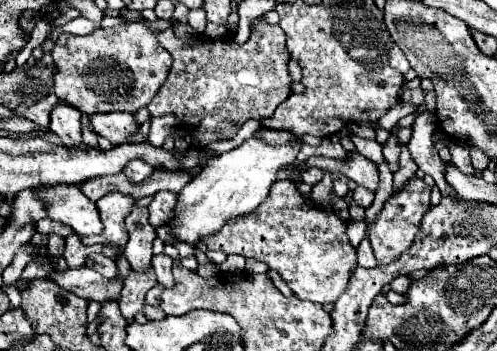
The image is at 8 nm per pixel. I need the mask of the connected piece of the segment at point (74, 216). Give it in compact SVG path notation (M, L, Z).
M76 185L42 187L38 197L44 201L50 219L70 225L78 235L102 235L102 221L96 203L90 201Z

